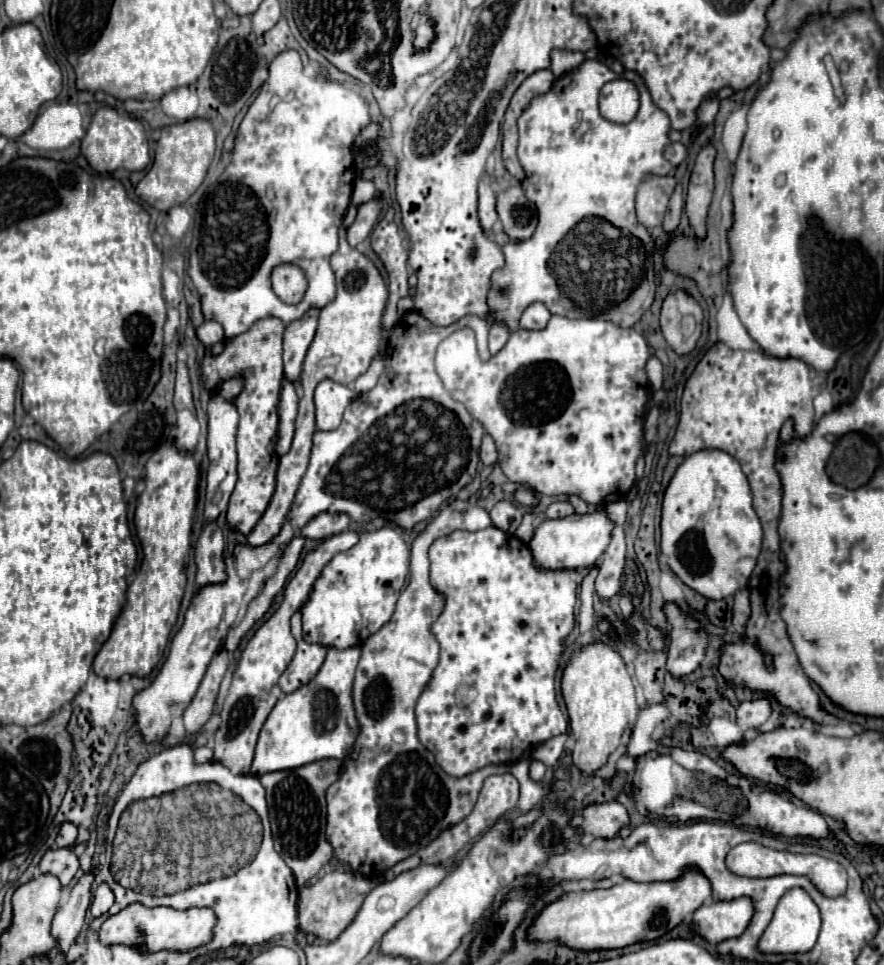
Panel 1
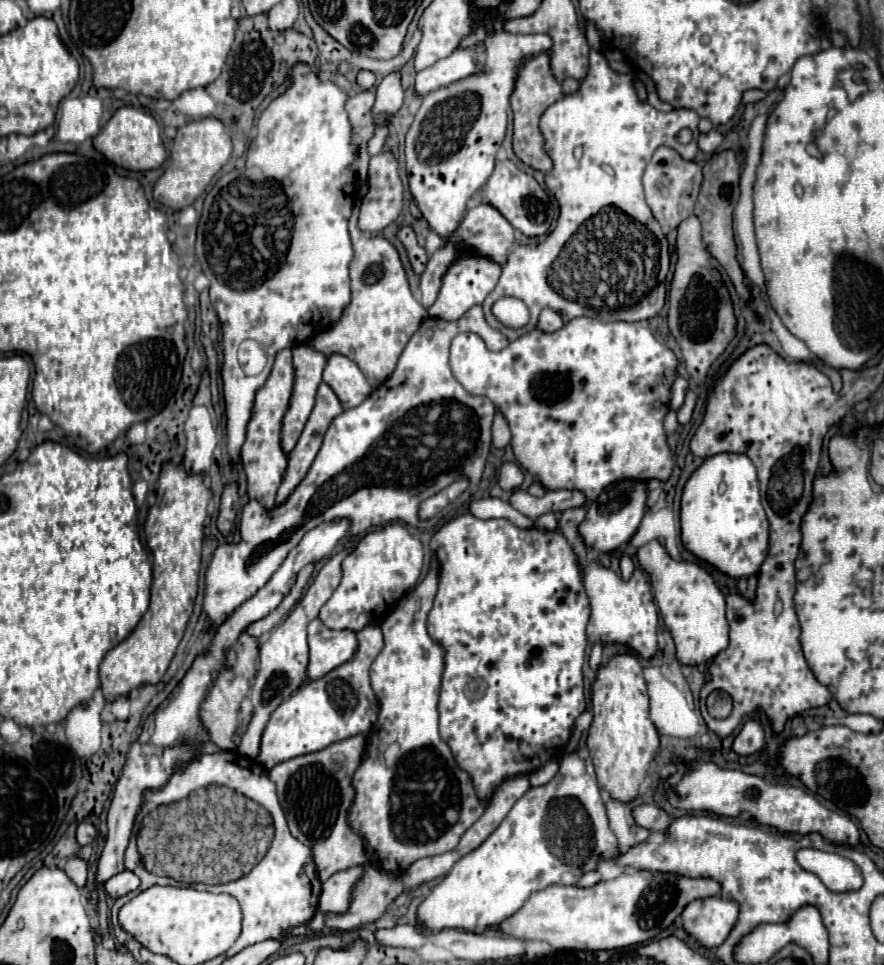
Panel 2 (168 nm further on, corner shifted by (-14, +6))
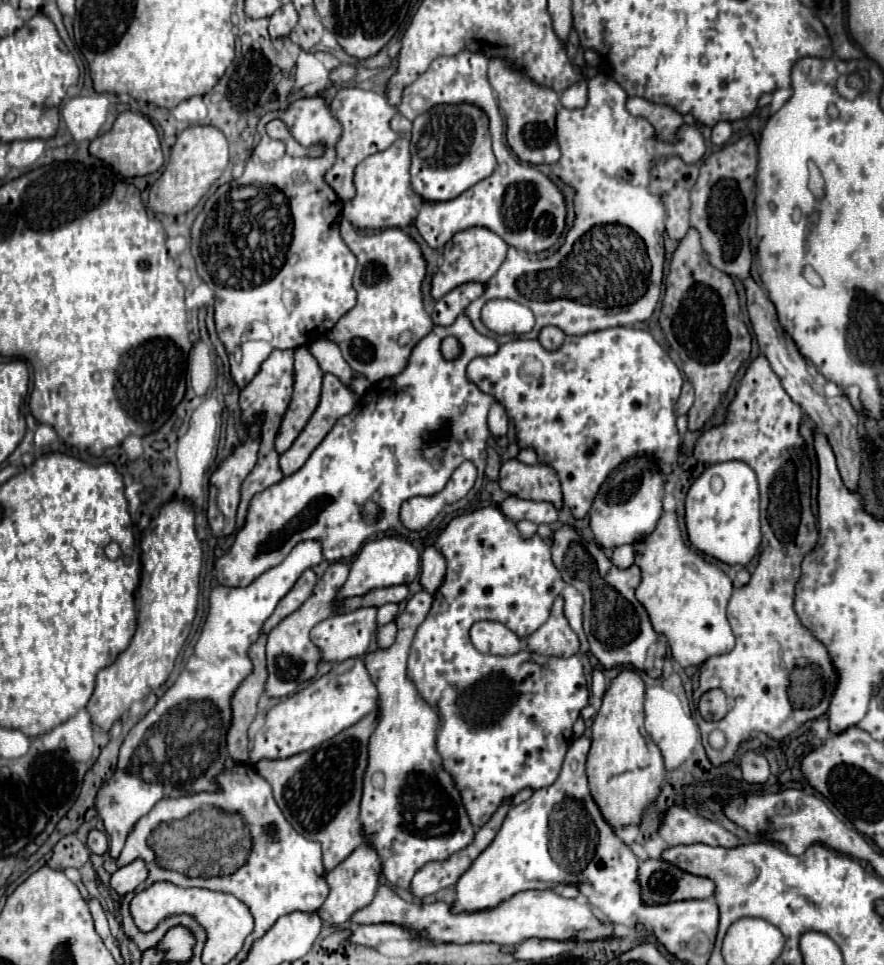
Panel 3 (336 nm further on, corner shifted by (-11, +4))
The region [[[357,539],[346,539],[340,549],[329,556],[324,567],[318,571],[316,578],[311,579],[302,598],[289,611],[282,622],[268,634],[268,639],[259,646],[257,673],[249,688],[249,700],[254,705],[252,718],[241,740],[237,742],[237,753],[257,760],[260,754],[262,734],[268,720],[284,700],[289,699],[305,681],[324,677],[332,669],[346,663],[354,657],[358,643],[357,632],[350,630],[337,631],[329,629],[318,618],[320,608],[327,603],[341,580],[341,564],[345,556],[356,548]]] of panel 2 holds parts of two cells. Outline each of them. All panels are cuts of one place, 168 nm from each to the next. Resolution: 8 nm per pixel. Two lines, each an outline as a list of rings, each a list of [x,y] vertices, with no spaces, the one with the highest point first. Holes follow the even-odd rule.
[[[356,538],[346,539],[340,549],[329,556],[323,565],[324,567],[318,571],[316,578],[310,580],[302,598],[297,601],[295,607],[289,611],[283,621],[269,632],[267,641],[259,646],[258,663],[256,663],[257,673],[253,678],[253,684],[250,684],[248,694],[249,700],[254,705],[254,710],[247,729],[241,735],[241,740],[237,742],[236,751],[240,755],[257,760],[260,754],[262,734],[264,734],[264,729],[266,729],[272,713],[306,681],[306,666],[309,661],[307,626],[310,621],[318,618],[320,608],[327,603],[336,587],[338,587],[341,580],[342,561],[349,552],[354,551],[356,544]]]
[[[319,618],[307,626],[309,661],[306,666],[306,681],[324,677],[332,669],[354,657],[358,643],[357,632],[329,629]]]

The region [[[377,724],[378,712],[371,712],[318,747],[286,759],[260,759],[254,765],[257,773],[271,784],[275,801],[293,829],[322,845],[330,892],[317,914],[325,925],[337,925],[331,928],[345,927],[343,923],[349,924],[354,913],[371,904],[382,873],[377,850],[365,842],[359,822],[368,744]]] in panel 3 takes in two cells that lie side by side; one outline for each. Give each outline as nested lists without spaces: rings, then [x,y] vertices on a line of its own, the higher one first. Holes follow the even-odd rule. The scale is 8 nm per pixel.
[[[371,712],[318,747],[286,759],[260,759],[254,765],[257,773],[271,784],[275,801],[293,829],[322,845],[326,872],[365,842],[359,822],[360,802],[368,764],[368,744],[377,724],[378,712]]]
[[[367,842],[358,845],[349,857],[326,872],[330,892],[324,904],[317,910],[317,914],[325,925],[328,926],[331,923],[331,925],[337,925],[331,928],[343,928],[345,927],[343,923],[346,921],[346,924],[349,924],[354,913],[370,905],[375,898],[381,873],[382,865],[377,850]]]

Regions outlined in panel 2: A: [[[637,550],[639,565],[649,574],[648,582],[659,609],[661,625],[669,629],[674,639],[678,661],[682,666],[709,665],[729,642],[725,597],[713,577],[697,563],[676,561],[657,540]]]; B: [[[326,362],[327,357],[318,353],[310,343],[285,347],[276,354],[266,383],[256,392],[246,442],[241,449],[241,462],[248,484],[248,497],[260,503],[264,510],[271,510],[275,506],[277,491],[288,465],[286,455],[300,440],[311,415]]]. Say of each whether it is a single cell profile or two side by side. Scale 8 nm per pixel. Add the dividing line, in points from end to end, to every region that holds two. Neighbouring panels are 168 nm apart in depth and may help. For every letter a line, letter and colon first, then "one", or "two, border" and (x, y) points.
A: one
B: two, border (291, 348), (294, 379), (288, 408), (283, 415), (281, 423), (281, 446), (286, 454)

